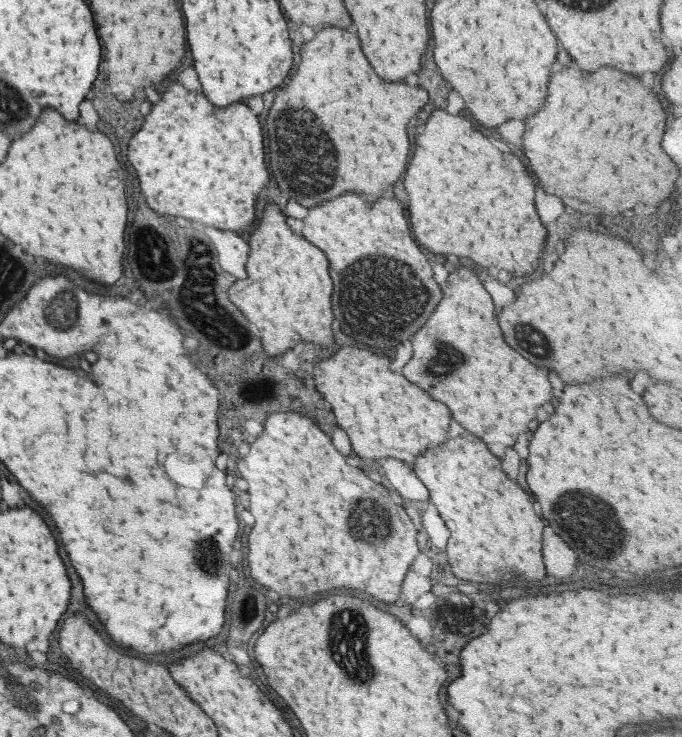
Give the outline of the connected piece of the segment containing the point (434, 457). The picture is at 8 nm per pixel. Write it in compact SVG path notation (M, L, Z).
M466 434L462 438L452 438L434 450L425 450L417 456L414 470L417 477L430 490L430 498L450 530L448 558L450 564L456 564L452 570L458 578L472 582L498 582L500 578L508 578L508 574L526 574L516 576L520 580L544 578L546 574L542 562L544 522L534 510L530 494L526 494L520 486L516 486L506 478L500 460L494 454L490 454L490 450L480 438L474 438L474 434Z

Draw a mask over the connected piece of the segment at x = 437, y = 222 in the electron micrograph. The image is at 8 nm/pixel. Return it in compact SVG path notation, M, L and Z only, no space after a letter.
M434 110L424 124L424 132L416 136L416 148L408 172L404 174L404 186L410 198L412 232L430 252L468 258L482 268L496 266L512 276L532 274L538 268L538 256L546 242L546 228L540 224L534 208L534 178L530 178L520 158L492 146L484 134L474 130L470 120Z

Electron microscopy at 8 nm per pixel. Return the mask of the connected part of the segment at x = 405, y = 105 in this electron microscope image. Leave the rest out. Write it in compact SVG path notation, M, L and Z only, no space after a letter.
M322 28L312 42L304 44L302 62L288 84L290 86L280 88L276 94L276 102L266 118L270 138L268 168L278 186L288 192L292 200L308 209L320 206L316 202L326 202L344 192L366 194L366 202L370 204L380 198L406 170L410 154L406 126L428 104L428 92L378 78L360 50L358 36L340 28Z

